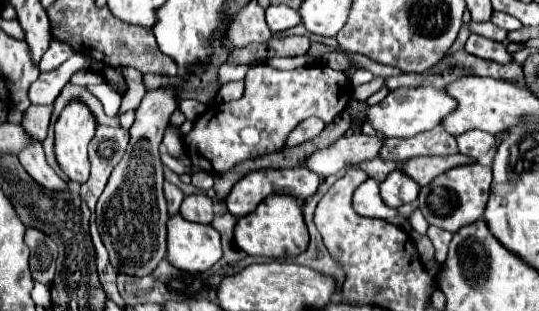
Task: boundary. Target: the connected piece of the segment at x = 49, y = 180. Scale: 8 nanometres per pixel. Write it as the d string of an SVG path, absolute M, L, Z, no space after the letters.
M31 135L29 143L19 151L19 161L25 167L25 171L43 187L47 189L67 189L67 183L57 177L57 173L47 165L45 155L43 155L43 143L33 139Z

